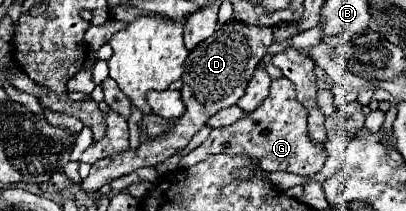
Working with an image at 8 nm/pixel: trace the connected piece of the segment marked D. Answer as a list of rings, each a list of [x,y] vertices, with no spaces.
[[[231,20],[223,28],[217,28],[217,32],[209,40],[205,40],[203,44],[199,44],[195,50],[189,52],[189,58],[185,64],[185,74],[181,78],[183,80],[181,96],[187,106],[187,112],[181,118],[177,118],[175,124],[163,136],[151,138],[149,142],[139,144],[137,150],[127,150],[113,158],[105,158],[105,160],[93,164],[87,180],[81,182],[81,190],[87,194],[93,194],[101,186],[111,184],[115,178],[131,174],[133,170],[143,168],[143,166],[157,166],[157,164],[165,162],[169,156],[173,156],[177,150],[185,148],[189,144],[189,140],[203,128],[203,124],[215,112],[237,104],[237,100],[243,96],[249,80],[253,78],[255,68],[263,60],[271,42],[273,42],[271,28],[245,26],[235,20]]]

